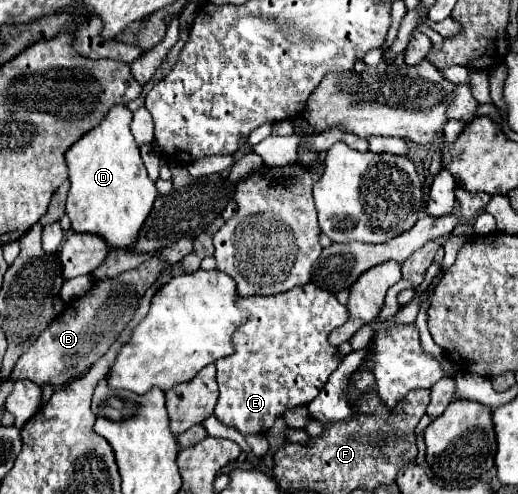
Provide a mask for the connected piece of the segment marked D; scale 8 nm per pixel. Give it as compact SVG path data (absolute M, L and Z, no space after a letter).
M125 105L111 107L101 125L85 133L75 147L65 153L71 181L67 195L71 229L99 235L111 249L127 249L135 243L157 197L155 183L147 175L139 147L129 129L131 117L133 115Z

